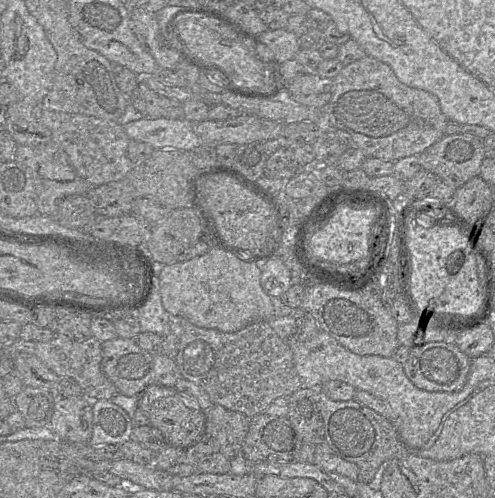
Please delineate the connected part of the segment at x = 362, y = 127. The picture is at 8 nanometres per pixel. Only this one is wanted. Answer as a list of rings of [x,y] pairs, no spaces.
[[[369,55],[345,65],[333,78],[333,95],[321,110],[324,128],[348,132],[366,157],[388,161],[420,155],[445,136],[447,125],[435,95],[403,84],[388,64]]]

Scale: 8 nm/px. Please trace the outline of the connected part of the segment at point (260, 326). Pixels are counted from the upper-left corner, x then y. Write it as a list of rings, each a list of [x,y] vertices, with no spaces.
[[[170,316],[170,332],[179,339],[179,352],[175,361],[180,370],[182,378],[199,385],[206,391],[214,404],[219,404],[228,410],[241,412],[248,418],[252,418],[255,415],[266,412],[266,409],[276,398],[289,397],[303,386],[301,378],[295,369],[291,346],[277,335],[277,333],[269,326],[267,321],[252,322],[236,332],[222,332],[216,329],[197,327],[189,322],[186,318],[180,316]]]

